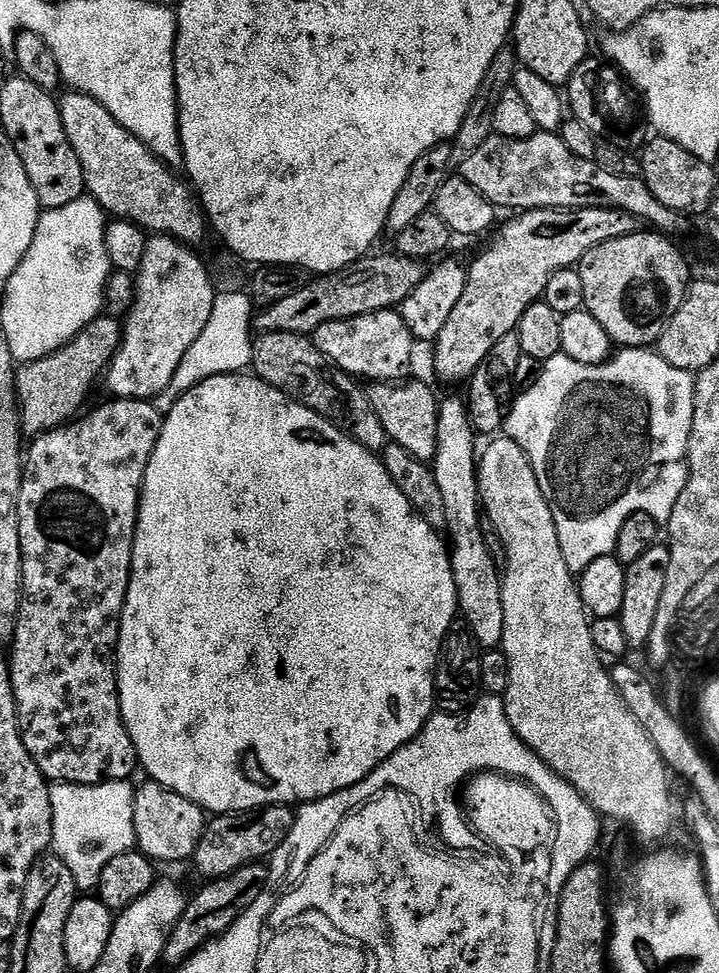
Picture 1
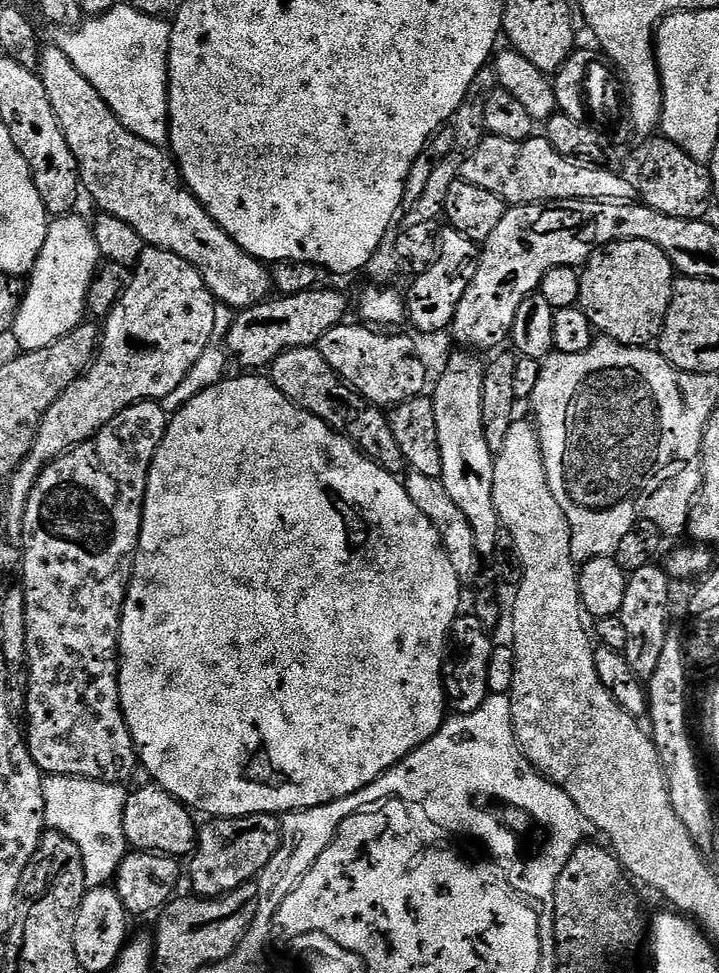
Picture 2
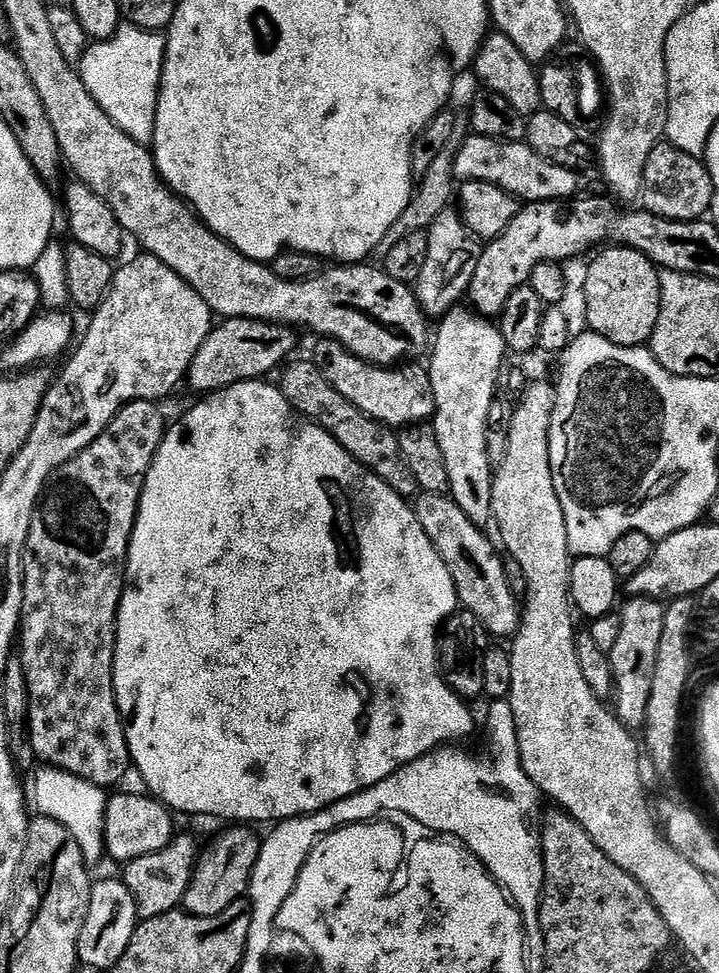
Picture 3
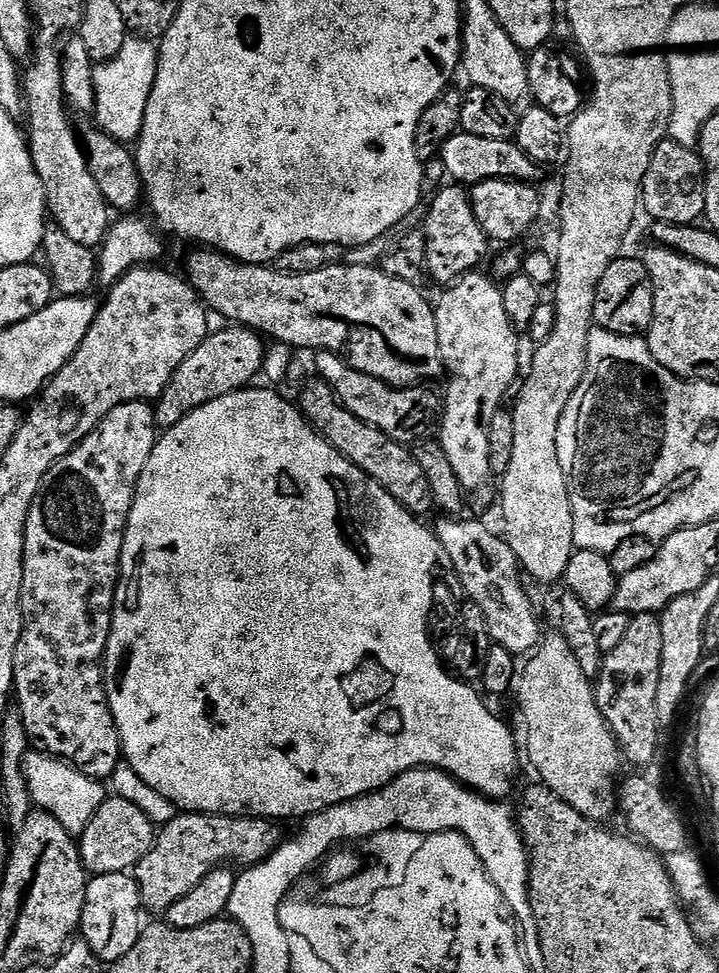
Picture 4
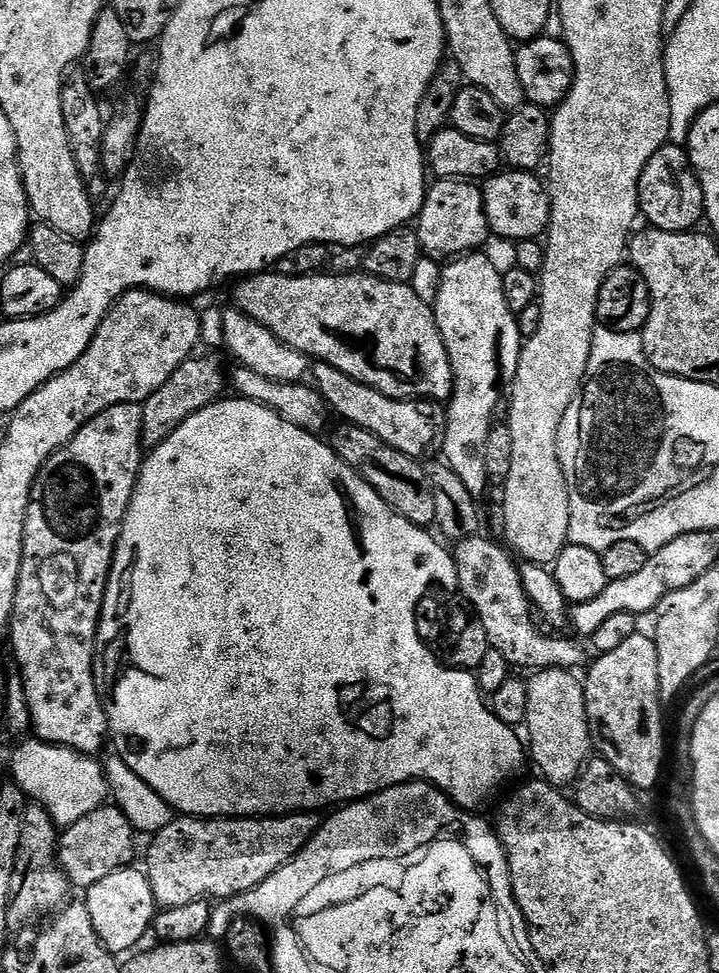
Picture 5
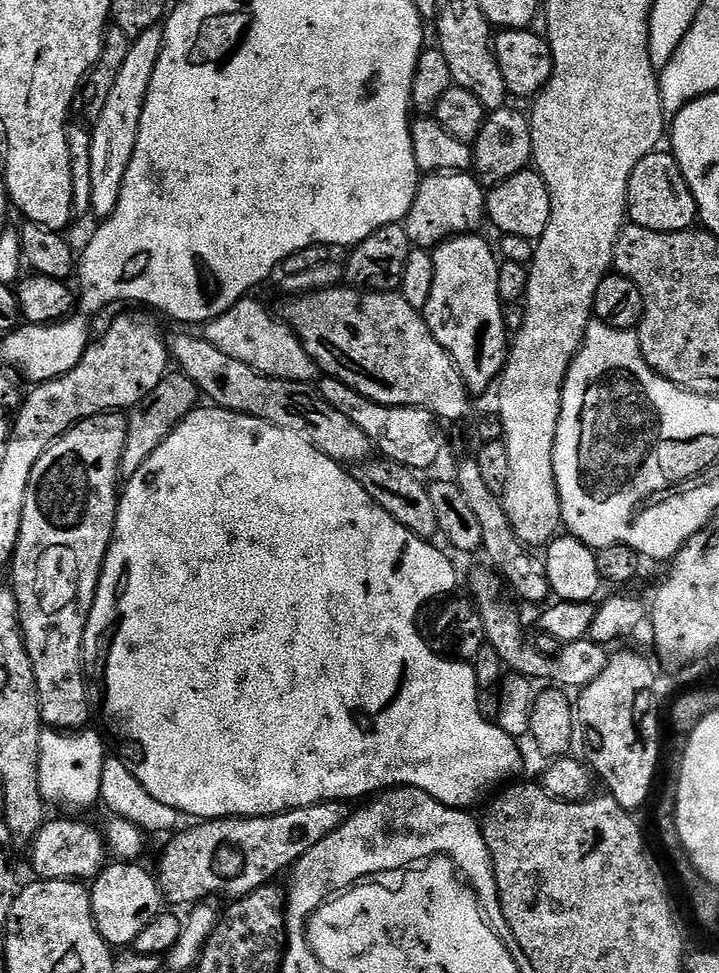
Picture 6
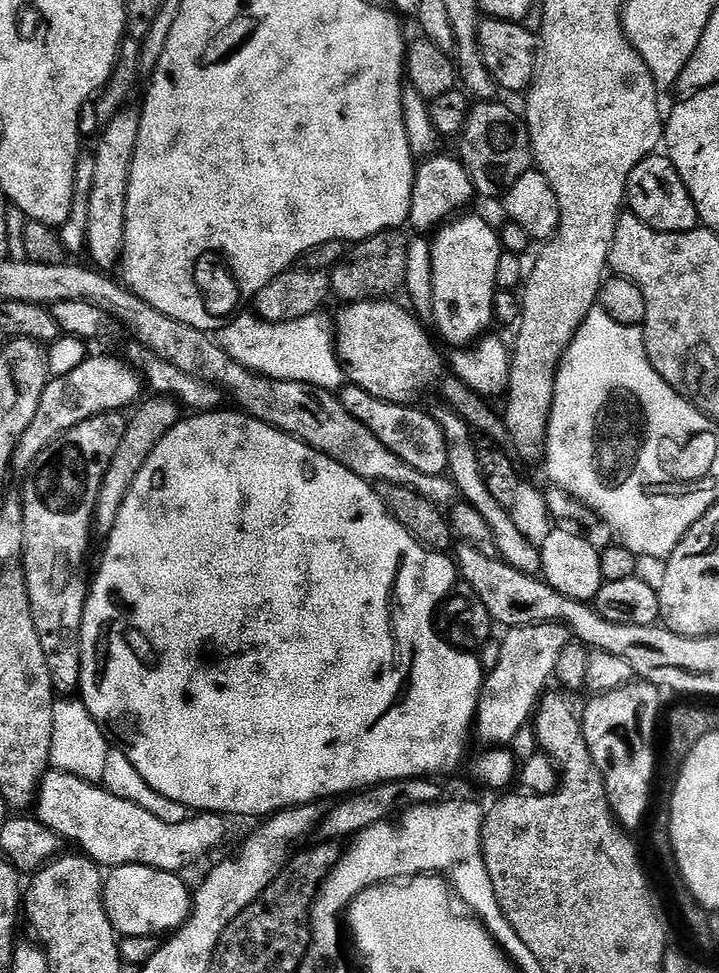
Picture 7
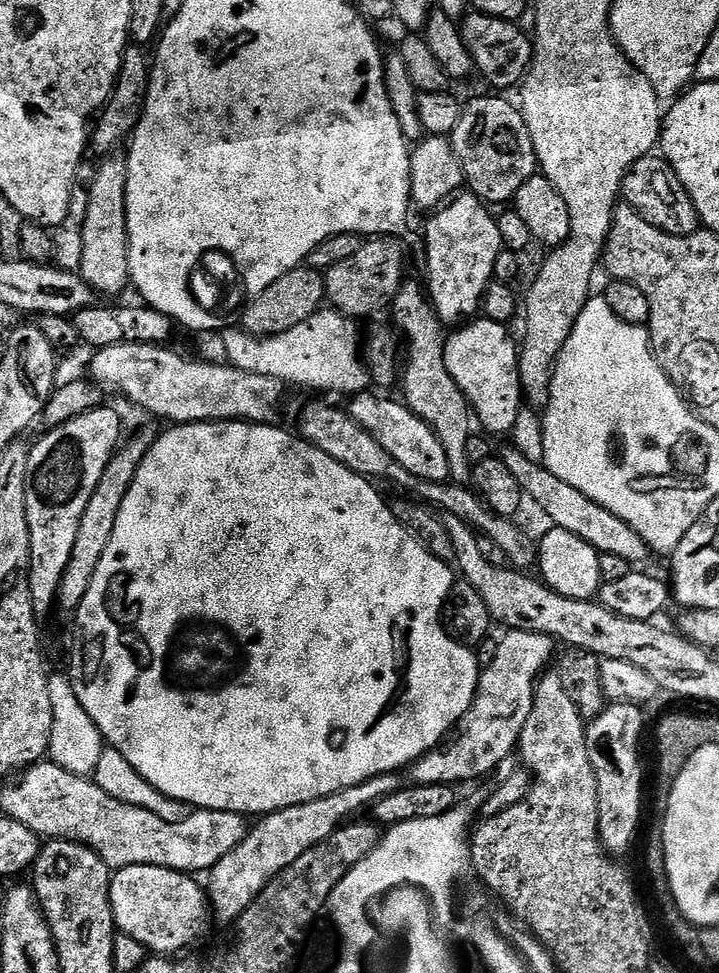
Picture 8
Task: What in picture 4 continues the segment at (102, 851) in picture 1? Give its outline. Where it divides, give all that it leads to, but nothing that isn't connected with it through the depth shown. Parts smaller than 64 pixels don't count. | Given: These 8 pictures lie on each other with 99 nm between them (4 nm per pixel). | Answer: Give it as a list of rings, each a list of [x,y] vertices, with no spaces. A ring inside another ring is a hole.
[[[29,751],[24,758],[24,773],[33,805],[39,811],[49,812],[51,816],[58,818],[58,822],[66,826],[73,838],[79,838],[86,826],[90,826],[94,814],[106,799],[106,788],[101,781],[91,780],[89,776],[72,767],[67,760],[57,760],[55,756]]]

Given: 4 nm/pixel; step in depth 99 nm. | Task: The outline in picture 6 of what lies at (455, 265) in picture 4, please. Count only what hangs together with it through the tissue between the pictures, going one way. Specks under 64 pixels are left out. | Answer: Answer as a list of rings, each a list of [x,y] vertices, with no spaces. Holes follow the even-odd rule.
[[[471,171],[434,172],[420,181],[414,206],[410,206],[408,217],[402,221],[406,234],[417,249],[435,248],[456,236],[475,233],[480,223],[485,223],[488,197],[485,185]]]

